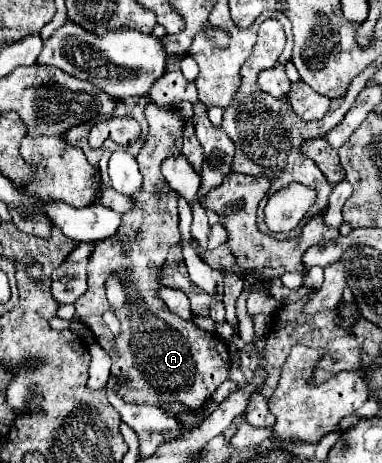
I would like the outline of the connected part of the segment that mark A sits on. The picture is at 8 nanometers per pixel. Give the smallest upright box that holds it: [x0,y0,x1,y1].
[75,103,231,407]

